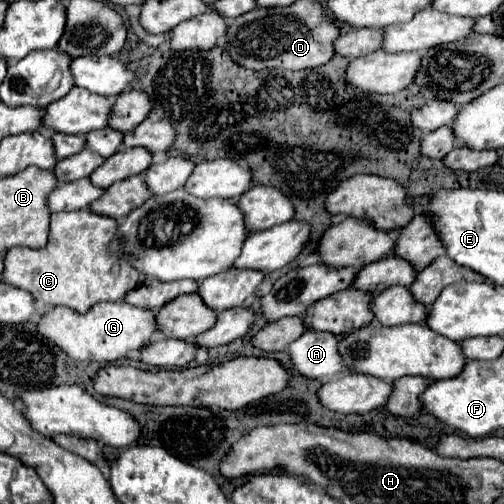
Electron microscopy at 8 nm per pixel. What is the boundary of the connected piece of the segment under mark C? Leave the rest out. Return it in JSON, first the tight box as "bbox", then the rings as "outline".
{"bbox":[3,210,143,314],"outline":[[[89,210],[51,214],[49,242],[45,248],[11,248],[3,256],[3,282],[25,290],[37,302],[65,306],[77,314],[87,312],[97,302],[123,300],[125,292],[139,286],[143,276],[125,260],[107,256],[107,244],[115,236],[115,220]]]}

